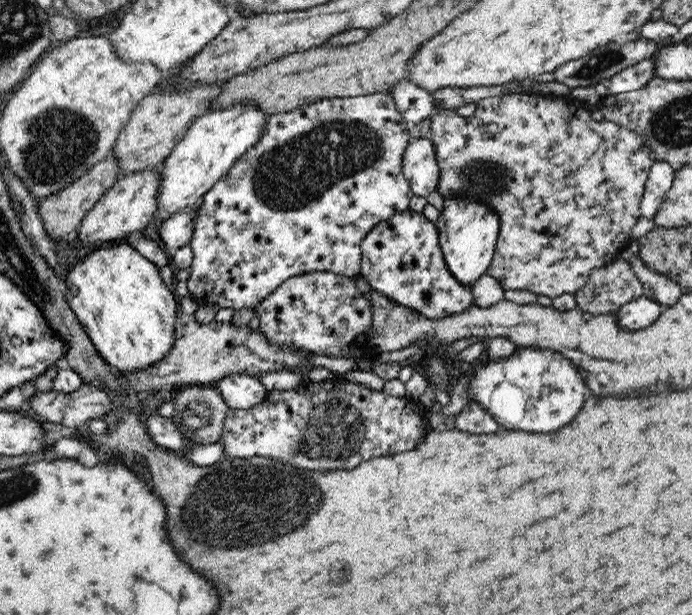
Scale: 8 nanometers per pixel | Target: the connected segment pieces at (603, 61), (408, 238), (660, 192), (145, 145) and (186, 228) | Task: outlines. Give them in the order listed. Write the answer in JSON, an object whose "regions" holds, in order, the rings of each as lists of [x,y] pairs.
{"regions":[[[[642,37],[634,41],[628,41],[625,44],[619,44],[615,41],[608,42],[608,44],[604,44],[604,46],[592,50],[592,52],[586,54],[586,56],[582,56],[582,58],[578,60],[562,64],[562,66],[554,72],[555,81],[560,82],[560,84],[570,90],[594,86],[595,83],[610,78],[613,74],[624,70],[624,68],[629,68],[642,60],[650,59],[651,55],[658,53],[660,47],[658,43]]],[[[410,209],[378,223],[362,241],[359,275],[377,290],[403,307],[414,309],[427,319],[439,319],[464,312],[472,306],[470,287],[462,285],[448,271],[438,242],[438,229],[424,213]]],[[[656,161],[647,175],[645,190],[640,200],[639,209],[642,217],[653,220],[658,212],[666,192],[672,187],[675,170],[670,163]]],[[[224,83],[214,86],[194,86],[180,94],[151,94],[135,106],[130,121],[118,134],[110,154],[116,157],[120,177],[154,169],[161,165],[194,122],[208,113],[210,102],[221,94]]],[[[188,207],[162,221],[158,228],[159,238],[164,244],[165,253],[170,257],[178,248],[188,245],[192,238],[194,207]]]]}

